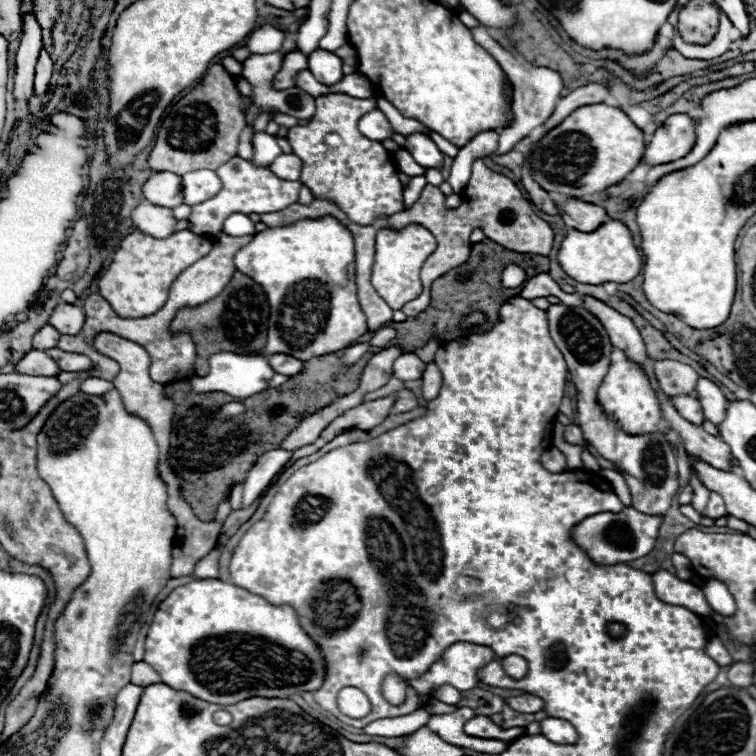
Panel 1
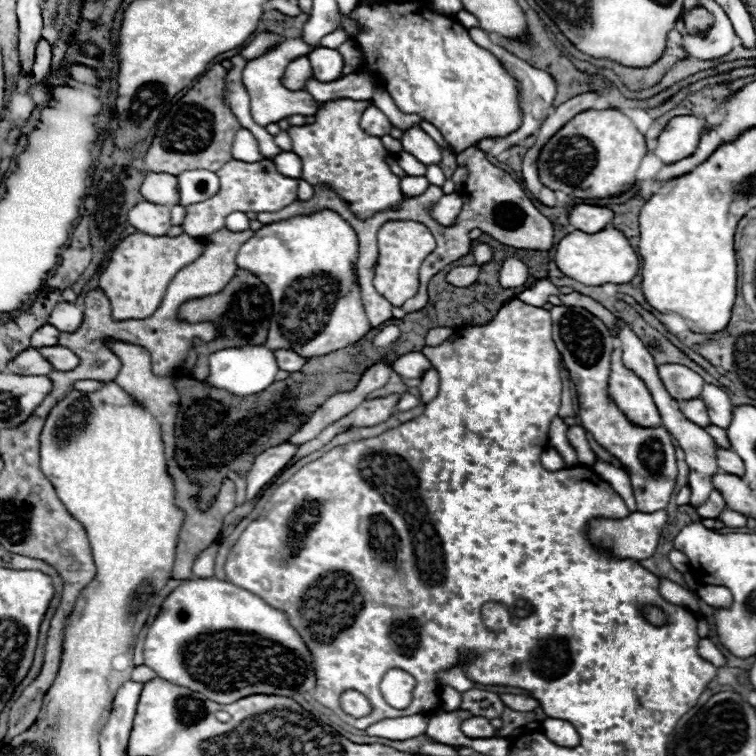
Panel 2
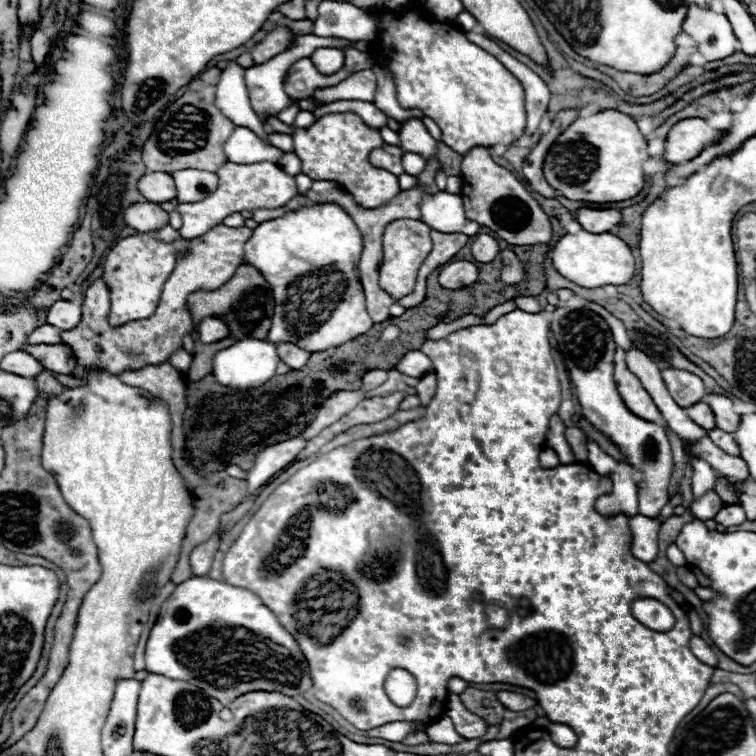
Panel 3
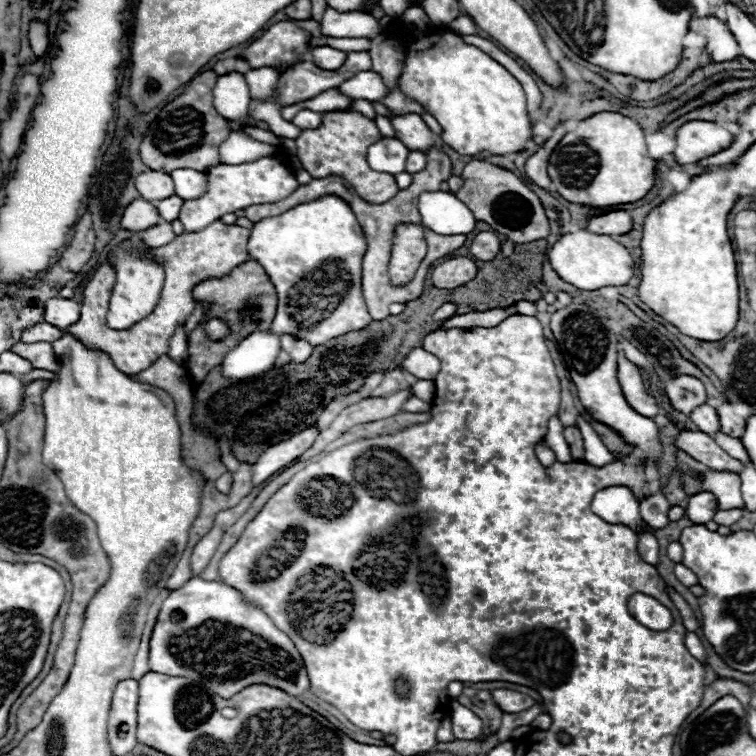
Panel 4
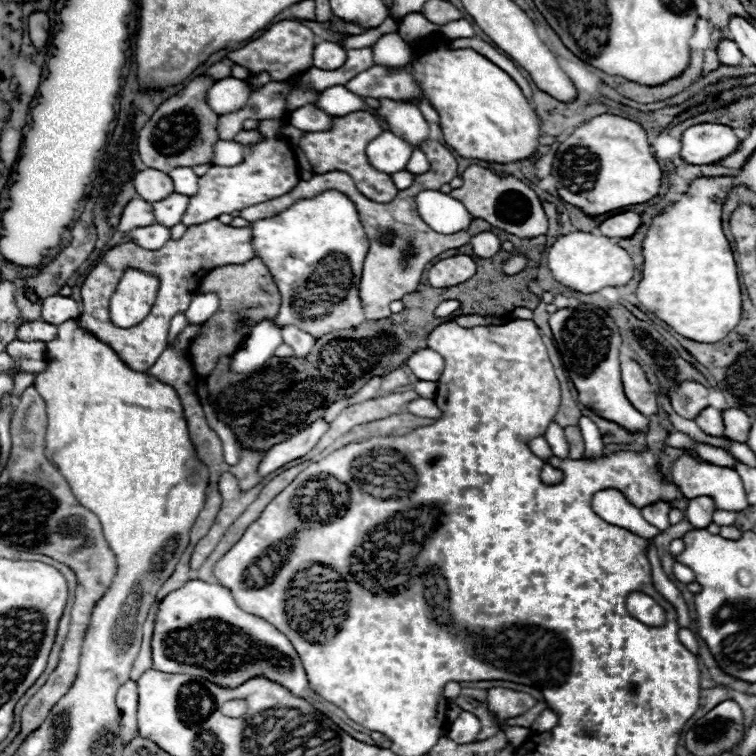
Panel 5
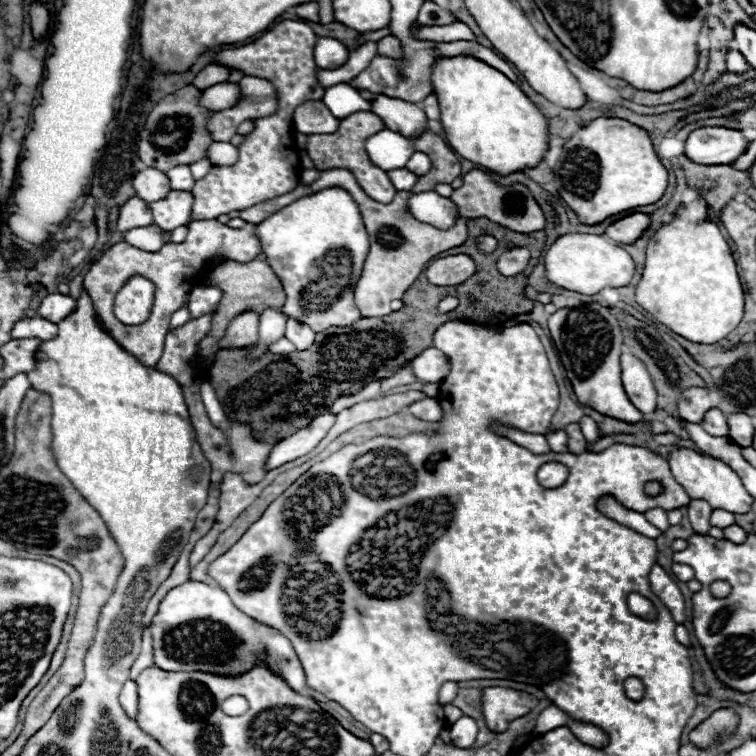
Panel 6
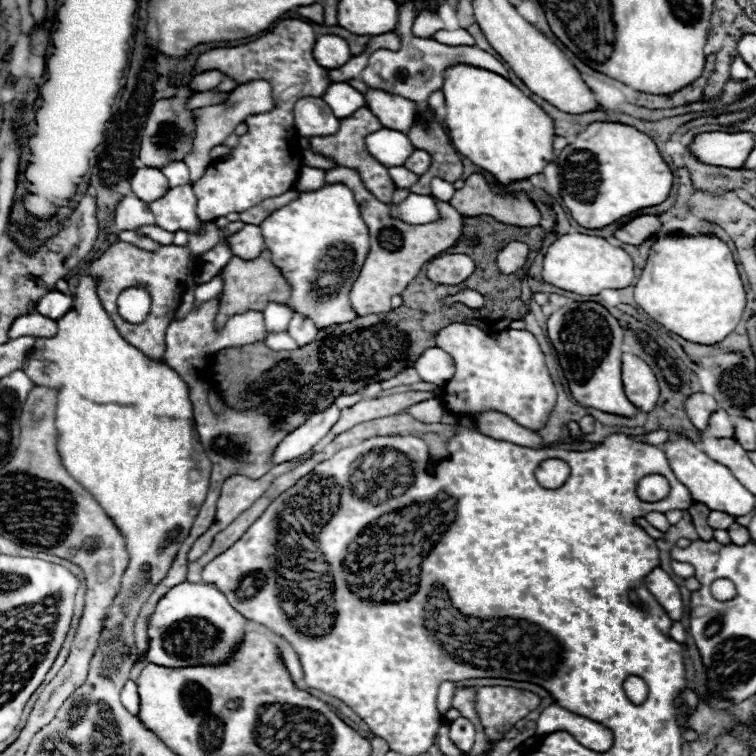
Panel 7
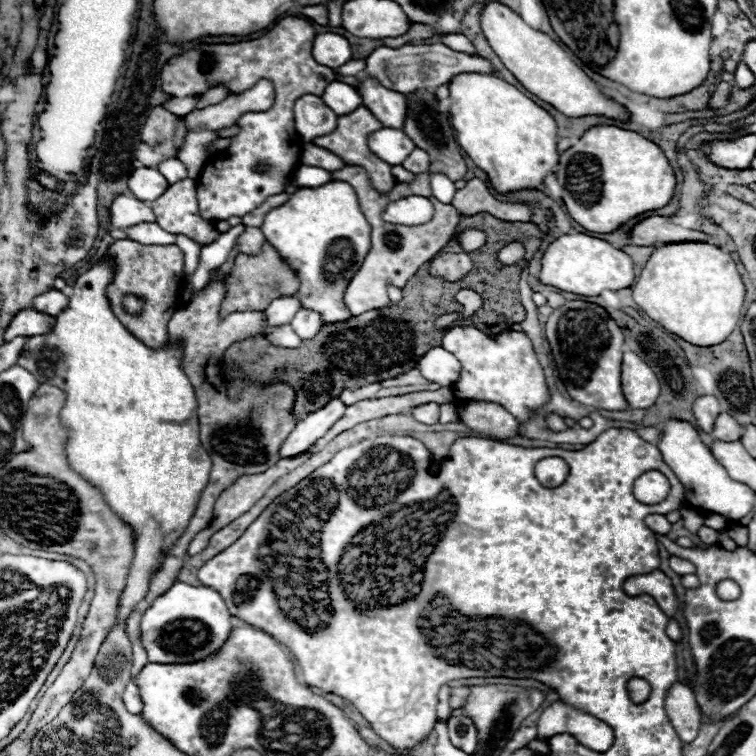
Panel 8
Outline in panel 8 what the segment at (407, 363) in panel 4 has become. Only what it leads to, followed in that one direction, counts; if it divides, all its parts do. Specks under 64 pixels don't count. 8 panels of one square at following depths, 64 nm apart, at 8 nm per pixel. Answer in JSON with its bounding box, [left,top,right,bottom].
[418,346,460,386]

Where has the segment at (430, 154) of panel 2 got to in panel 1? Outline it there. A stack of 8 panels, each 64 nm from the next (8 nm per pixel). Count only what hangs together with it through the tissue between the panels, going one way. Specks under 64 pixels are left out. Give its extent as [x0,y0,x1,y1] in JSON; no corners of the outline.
[404,134,444,168]

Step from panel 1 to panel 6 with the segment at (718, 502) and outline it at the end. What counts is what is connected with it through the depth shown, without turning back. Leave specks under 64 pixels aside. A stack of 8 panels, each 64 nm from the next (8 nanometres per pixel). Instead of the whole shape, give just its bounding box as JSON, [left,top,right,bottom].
[688,500,712,534]

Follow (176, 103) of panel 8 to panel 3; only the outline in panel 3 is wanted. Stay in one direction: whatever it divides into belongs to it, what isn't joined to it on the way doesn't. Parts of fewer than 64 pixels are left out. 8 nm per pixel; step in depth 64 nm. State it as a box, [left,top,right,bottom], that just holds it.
[216,64,268,142]

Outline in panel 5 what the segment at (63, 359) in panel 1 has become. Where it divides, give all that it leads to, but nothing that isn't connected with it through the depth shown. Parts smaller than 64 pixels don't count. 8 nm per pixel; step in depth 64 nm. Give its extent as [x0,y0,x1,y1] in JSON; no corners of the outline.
[6,340,46,376]

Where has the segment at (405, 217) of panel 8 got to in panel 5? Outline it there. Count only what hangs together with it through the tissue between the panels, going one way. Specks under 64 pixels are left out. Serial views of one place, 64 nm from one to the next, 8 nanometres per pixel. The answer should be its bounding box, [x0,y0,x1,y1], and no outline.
[414,192,472,234]

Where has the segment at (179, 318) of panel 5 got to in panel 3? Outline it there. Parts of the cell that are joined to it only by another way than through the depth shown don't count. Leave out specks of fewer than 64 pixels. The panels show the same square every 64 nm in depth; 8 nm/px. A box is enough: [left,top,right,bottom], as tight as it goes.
[170,349,192,375]

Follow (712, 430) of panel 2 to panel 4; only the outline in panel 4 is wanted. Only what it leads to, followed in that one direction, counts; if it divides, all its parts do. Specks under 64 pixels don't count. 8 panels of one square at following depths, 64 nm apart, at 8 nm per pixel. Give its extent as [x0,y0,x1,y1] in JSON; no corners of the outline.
[712,432,750,464]

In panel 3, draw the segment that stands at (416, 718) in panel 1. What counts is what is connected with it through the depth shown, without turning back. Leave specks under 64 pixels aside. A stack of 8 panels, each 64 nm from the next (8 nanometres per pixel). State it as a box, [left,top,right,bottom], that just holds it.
[368,722,410,742]

